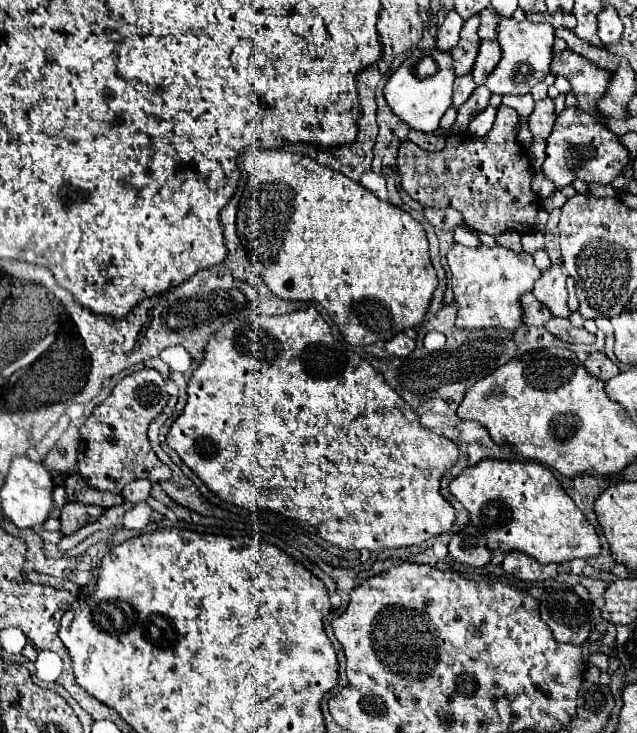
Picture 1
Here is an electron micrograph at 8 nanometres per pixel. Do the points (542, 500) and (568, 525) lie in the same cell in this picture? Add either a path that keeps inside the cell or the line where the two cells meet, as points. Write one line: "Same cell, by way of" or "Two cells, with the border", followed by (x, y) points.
Same cell, by way of (555, 514)

